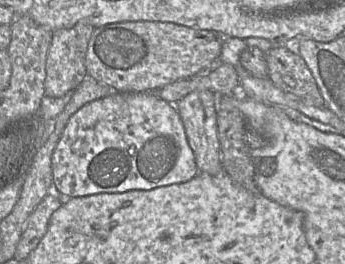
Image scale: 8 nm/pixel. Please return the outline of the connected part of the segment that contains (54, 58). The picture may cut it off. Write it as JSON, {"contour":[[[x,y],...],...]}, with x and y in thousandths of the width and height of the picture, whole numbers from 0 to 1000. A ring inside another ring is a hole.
{"contour":[[[223,87],[209,106],[154,121],[130,246],[130,364],[171,371],[194,356],[209,360],[209,348],[252,295],[246,212],[270,114],[272,102],[252,87]]]}

